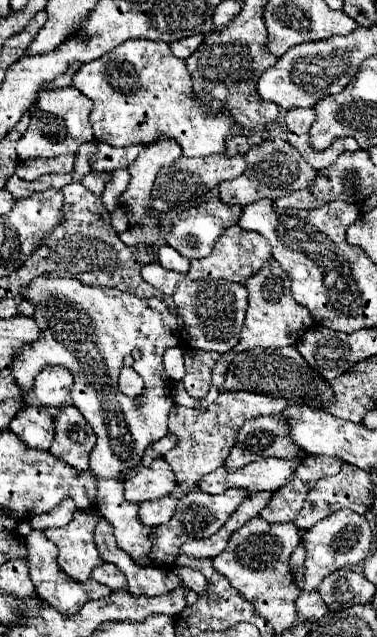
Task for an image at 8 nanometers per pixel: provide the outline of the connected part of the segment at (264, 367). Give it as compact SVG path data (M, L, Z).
M296 346L254 348L248 352L238 352L238 354L234 354L234 358L226 370L222 388L212 386L206 398L196 400L196 398L188 396L186 390L182 388L182 382L178 382L176 390L174 390L174 400L188 408L198 408L198 406L208 408L216 402L216 398L222 392L228 392L228 390L246 390L246 392L254 392L254 394L266 394L272 398L284 398L288 404L296 404L300 400L300 404L310 404L310 406L316 404L318 408L326 408L334 402L334 390L330 388L330 382L326 378L322 378L314 368L308 366L308 362L296 350Z

